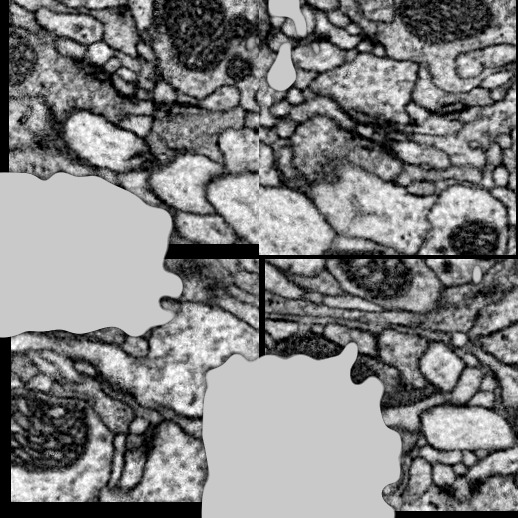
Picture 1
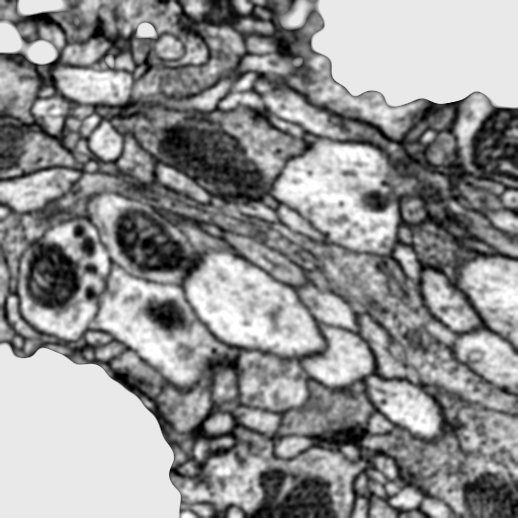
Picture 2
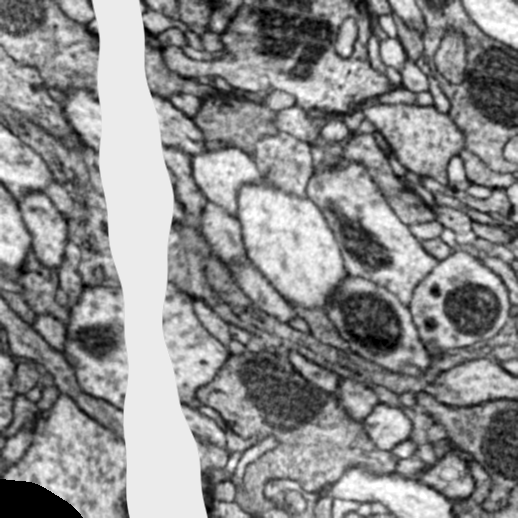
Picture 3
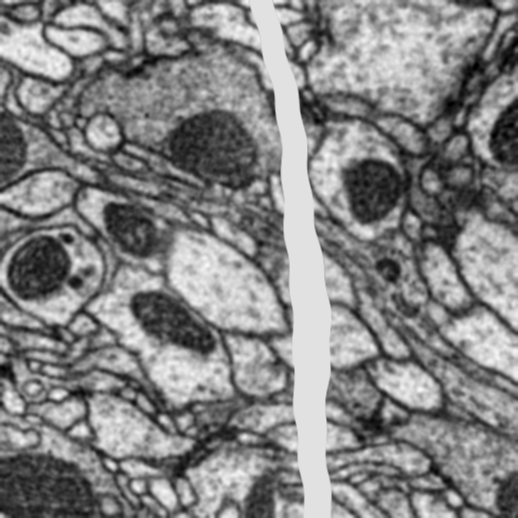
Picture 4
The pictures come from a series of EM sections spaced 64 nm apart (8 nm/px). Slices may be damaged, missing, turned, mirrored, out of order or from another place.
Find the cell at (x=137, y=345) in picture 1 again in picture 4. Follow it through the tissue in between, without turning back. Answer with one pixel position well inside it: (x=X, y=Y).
(x=432, y=182)

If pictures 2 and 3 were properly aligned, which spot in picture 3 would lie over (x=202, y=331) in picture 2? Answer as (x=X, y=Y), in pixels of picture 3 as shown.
(x=332, y=219)

